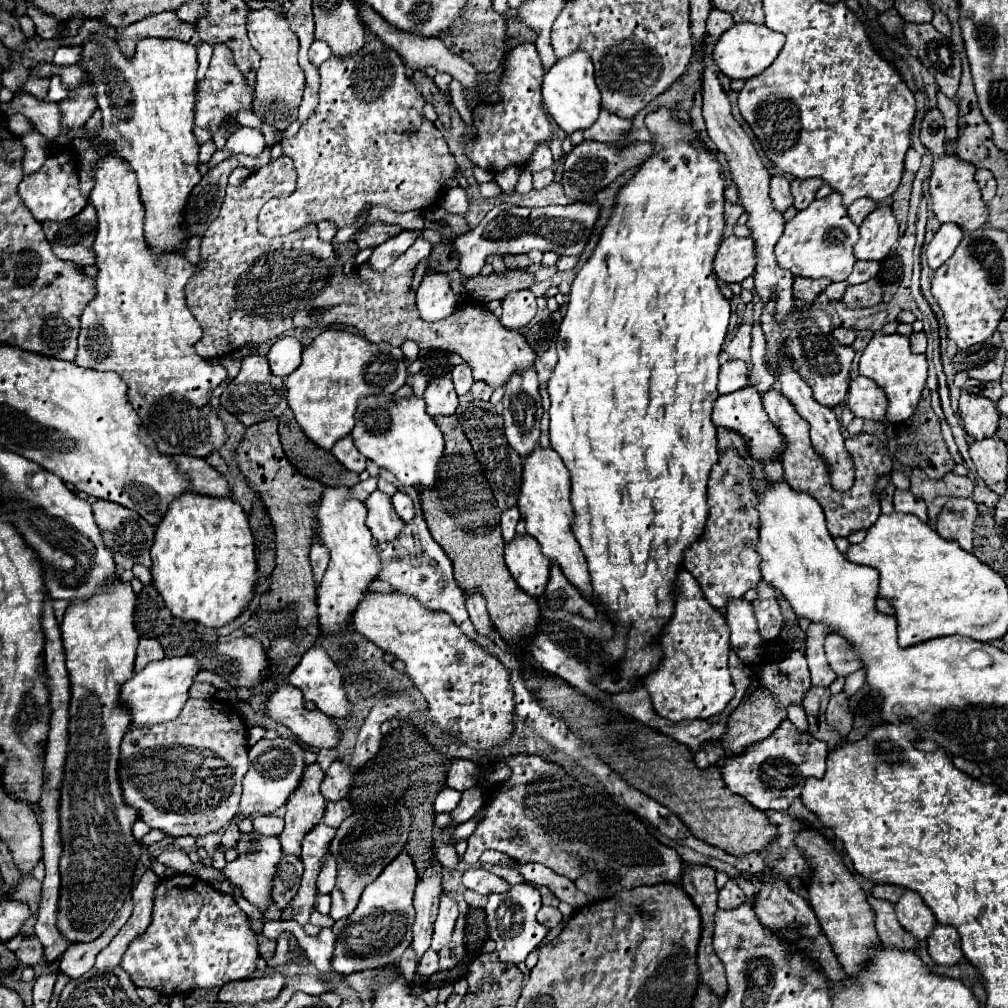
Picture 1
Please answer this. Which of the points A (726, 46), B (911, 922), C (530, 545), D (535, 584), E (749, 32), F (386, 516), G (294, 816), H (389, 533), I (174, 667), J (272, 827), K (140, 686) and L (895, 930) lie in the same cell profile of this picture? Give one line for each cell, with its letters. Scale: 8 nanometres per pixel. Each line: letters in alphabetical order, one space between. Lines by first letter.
A E
B
C D
F H
G
I K
J
L

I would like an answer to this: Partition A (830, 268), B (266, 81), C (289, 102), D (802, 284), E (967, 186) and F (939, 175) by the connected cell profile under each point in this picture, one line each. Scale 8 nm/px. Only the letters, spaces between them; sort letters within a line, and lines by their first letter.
A
B C
D
E F

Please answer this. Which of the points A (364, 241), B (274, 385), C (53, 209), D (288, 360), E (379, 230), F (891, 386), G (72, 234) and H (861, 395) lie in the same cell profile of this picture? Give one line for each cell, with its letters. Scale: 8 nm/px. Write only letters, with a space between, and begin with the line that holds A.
A E
B
C
D
F
G
H

